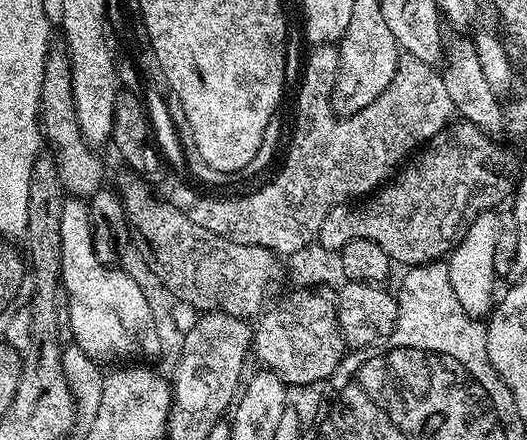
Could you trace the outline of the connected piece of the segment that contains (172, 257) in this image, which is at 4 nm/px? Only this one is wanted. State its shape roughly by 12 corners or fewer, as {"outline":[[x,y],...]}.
{"outline":[[126,182],[141,252],[199,314],[251,318],[278,255],[191,222]]}

